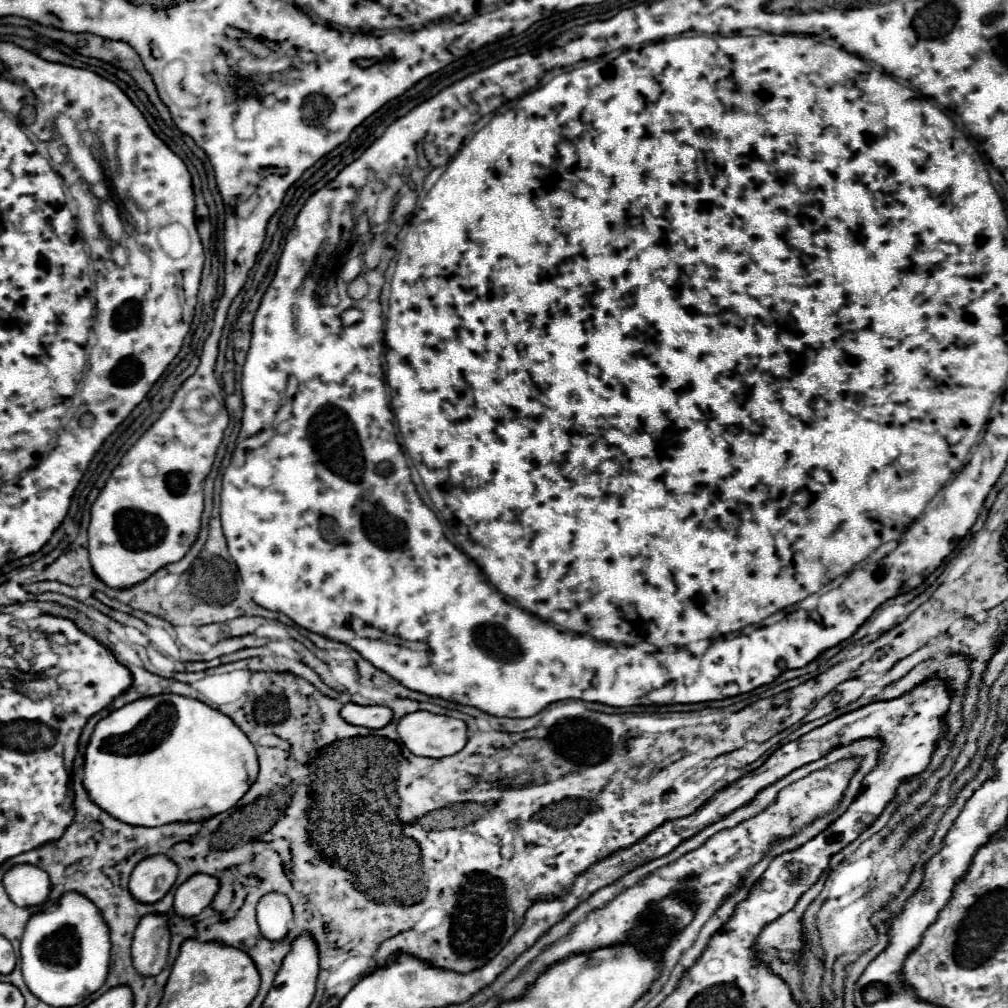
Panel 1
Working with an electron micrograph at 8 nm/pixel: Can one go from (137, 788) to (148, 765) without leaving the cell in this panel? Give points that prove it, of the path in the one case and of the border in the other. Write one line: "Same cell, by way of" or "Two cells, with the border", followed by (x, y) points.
Same cell, by way of (143, 777)

